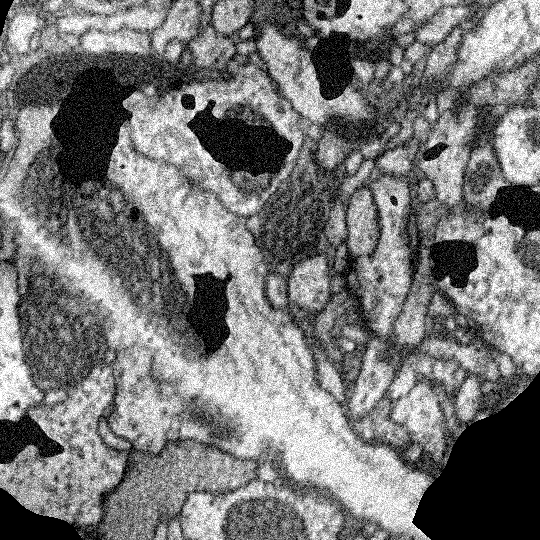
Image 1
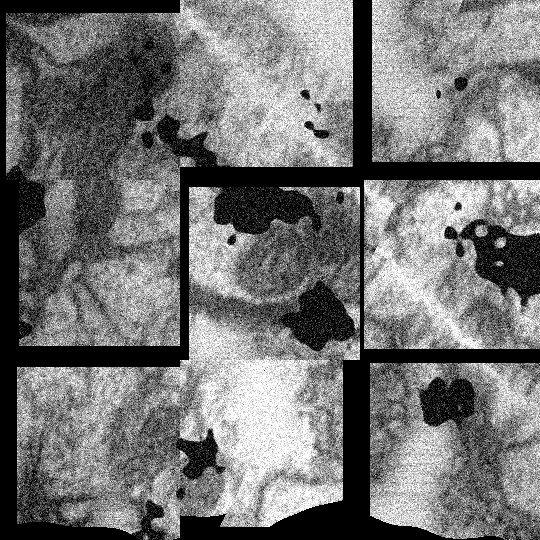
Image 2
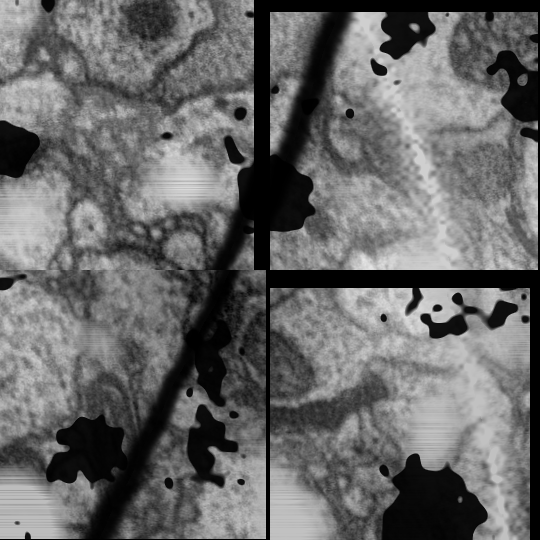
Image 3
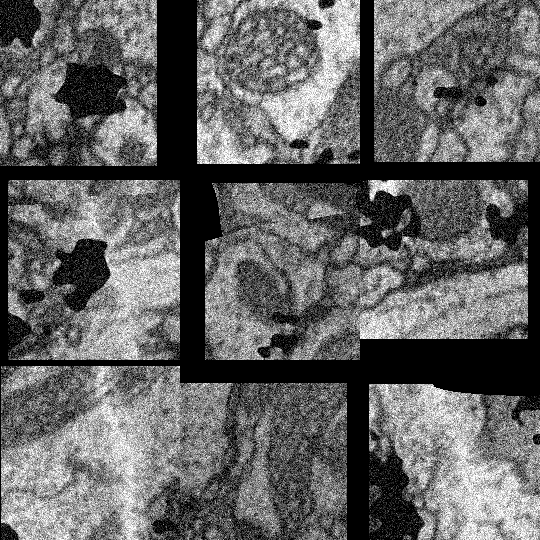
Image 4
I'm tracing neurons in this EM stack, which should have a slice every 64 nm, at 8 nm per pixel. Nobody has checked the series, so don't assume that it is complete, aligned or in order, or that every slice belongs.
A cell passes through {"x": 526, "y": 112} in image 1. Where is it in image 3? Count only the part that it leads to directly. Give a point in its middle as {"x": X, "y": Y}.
{"x": 73, "y": 497}

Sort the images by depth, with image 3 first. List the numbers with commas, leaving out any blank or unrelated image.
3, 2, 4, 1

